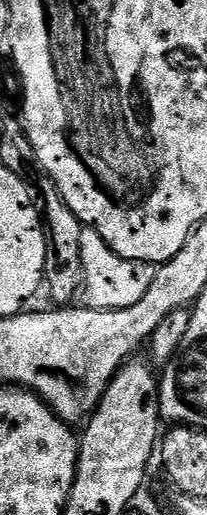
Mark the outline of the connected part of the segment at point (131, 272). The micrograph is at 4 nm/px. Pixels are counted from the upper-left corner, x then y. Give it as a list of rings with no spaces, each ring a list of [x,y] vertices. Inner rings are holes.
[[[85,228],[82,229],[79,236],[79,244],[81,245],[81,260],[83,262],[83,298],[86,298],[88,309],[90,310],[122,310],[123,308],[131,308],[135,304],[139,304],[139,300],[143,300],[143,296],[147,296],[147,292],[151,288],[151,284],[157,275],[157,266],[152,262],[140,262],[139,260],[127,260],[123,256],[119,256],[112,248],[110,248],[103,236],[99,236],[99,232]]]

